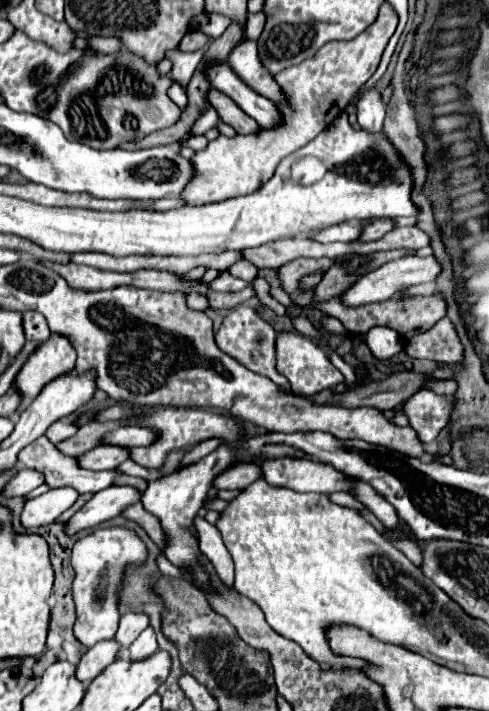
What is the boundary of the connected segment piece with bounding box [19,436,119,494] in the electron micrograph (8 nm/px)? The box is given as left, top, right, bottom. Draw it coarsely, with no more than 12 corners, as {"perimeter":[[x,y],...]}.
{"perimeter":[[47,436],[19,454],[51,490],[97,494],[119,470],[89,472],[63,456]]}

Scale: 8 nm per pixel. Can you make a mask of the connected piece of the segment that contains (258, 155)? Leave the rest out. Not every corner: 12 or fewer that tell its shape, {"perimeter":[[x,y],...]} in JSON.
{"perimeter":[[397,14],[275,74],[283,124],[217,136],[181,198],[251,194],[375,74]]}

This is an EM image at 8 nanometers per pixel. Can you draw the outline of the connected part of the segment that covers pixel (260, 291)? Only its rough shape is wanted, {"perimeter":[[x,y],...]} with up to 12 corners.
{"perimeter":[[253,280],[257,298],[277,316],[285,316],[285,306],[269,296],[269,284],[265,280]]}

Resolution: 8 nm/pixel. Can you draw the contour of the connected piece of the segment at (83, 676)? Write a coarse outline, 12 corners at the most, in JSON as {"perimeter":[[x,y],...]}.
{"perimeter":[[103,640],[81,656],[75,678],[93,680],[115,660],[119,644]]}

